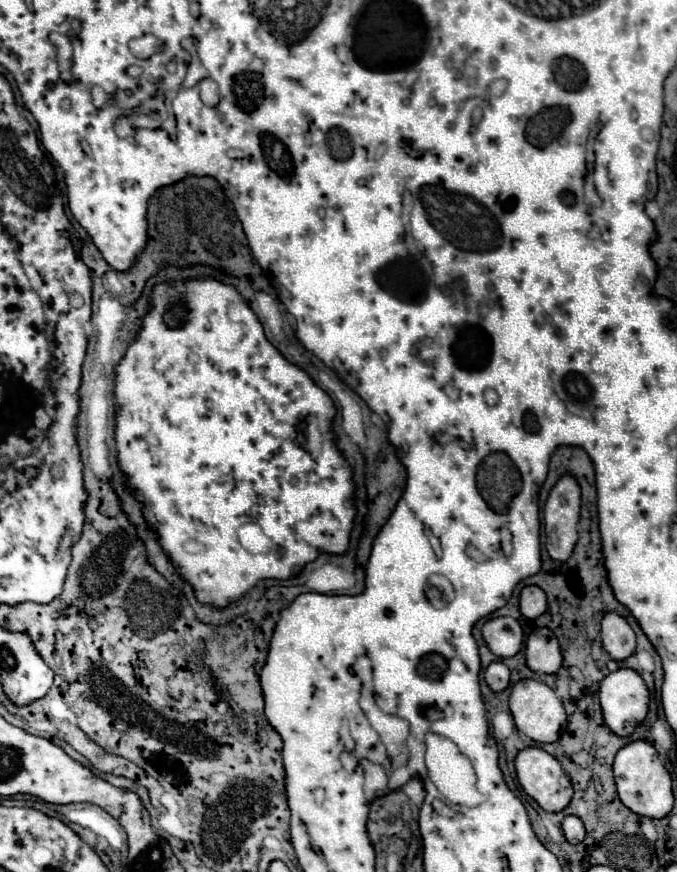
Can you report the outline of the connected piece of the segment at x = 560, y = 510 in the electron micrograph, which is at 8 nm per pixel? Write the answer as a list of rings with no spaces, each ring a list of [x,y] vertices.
[[[563,476],[551,490],[545,516],[545,548],[557,562],[567,562],[577,544],[581,490],[571,476]]]

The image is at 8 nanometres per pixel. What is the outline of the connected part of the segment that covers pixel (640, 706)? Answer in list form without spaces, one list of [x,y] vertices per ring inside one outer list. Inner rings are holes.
[[[629,668],[611,672],[599,688],[601,712],[609,730],[621,738],[631,736],[649,712],[649,690],[643,678]]]

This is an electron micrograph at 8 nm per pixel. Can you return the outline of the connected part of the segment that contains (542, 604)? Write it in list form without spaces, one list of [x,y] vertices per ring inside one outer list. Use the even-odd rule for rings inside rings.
[[[525,586],[519,596],[519,610],[525,618],[535,620],[547,610],[547,598],[545,592],[539,586]]]

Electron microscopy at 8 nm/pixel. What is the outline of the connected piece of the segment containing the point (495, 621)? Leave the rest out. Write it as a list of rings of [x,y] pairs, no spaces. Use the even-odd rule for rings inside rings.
[[[499,616],[491,618],[483,624],[483,640],[489,646],[489,650],[499,658],[515,656],[523,642],[523,630],[521,624],[515,618]]]

